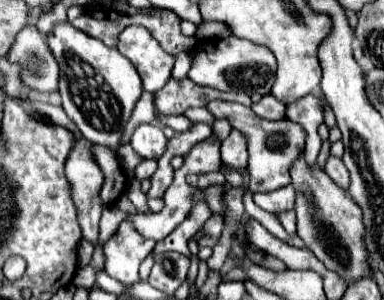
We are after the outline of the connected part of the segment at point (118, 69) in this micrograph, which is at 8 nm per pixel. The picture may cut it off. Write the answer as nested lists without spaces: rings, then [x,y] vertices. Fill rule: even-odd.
[[[69,21],[57,23],[47,37],[47,43],[61,69],[59,93],[65,113],[87,141],[117,151],[121,147],[123,129],[137,105],[137,99],[143,93],[141,79],[133,63],[117,49],[109,49],[99,39],[93,39],[71,27]]]

